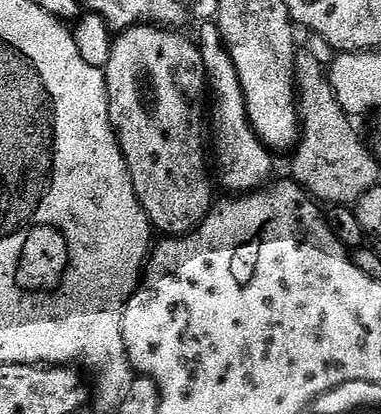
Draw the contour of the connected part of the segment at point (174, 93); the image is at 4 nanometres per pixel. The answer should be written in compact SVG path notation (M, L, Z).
M134 25L132 29L124 29L112 40L112 55L105 68L105 97L113 136L119 140L141 207L152 226L163 235L193 232L205 220L213 204L211 177L207 174L209 141L206 136L203 138L208 77L198 44L179 33L182 32L158 25Z

